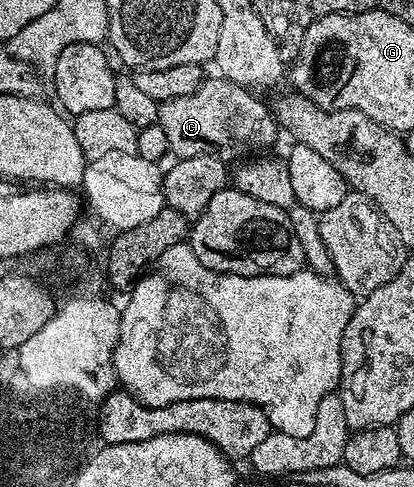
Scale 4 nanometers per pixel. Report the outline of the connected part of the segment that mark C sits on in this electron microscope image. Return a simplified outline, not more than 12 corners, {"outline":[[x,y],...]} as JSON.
{"outline":[[206,78],[160,104],[177,159],[237,161],[277,139],[270,104]]}

